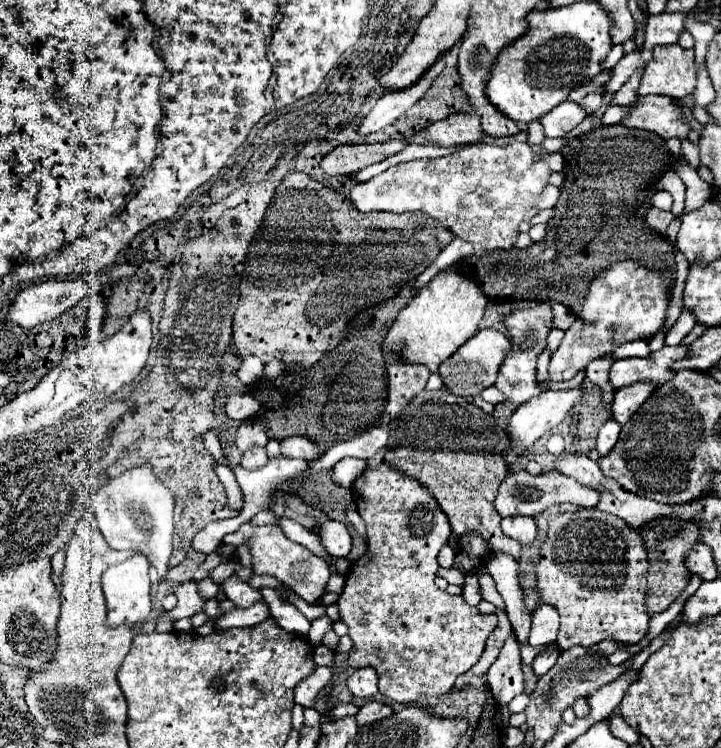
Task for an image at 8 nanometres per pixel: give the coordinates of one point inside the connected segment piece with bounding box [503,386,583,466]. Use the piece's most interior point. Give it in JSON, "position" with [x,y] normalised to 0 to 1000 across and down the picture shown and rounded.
{"position":[736,561]}

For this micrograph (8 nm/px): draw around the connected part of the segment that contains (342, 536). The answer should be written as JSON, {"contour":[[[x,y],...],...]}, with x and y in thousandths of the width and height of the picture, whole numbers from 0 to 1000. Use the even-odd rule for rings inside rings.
{"contour":[[[462,695],[448,698],[442,706],[442,719],[459,743],[467,743],[467,746],[481,743],[487,735],[484,709],[473,698],[462,698]]]}

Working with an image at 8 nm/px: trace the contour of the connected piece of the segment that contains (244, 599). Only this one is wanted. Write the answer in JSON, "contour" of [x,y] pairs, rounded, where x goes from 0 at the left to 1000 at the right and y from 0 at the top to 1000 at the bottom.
{"contour":[[[329,770],[315,773],[315,775],[307,781],[307,786],[309,786],[309,791],[315,794],[315,799],[318,799],[329,813],[343,813],[343,810],[348,810],[348,807],[365,802],[356,789],[351,789],[348,783],[343,783],[343,781],[340,781],[334,773],[329,773]]]}

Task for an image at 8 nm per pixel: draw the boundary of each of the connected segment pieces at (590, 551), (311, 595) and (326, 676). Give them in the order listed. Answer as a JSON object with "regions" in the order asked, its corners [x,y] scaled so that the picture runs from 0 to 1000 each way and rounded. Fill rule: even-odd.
{"regions":[[[[803,679],[798,684],[773,687],[759,706],[759,722],[750,727],[745,749],[745,797],[750,807],[764,807],[778,826],[775,864],[786,869],[792,864],[820,866],[836,856],[859,861],[883,861],[897,845],[897,813],[895,813],[895,770],[900,767],[900,746],[892,719],[870,703],[861,693],[834,684],[828,679]]],[[[340,698],[329,711],[315,714],[309,719],[309,725],[315,730],[323,730],[323,733],[331,733],[334,727],[340,727],[348,738],[348,751],[351,751],[351,765],[354,767],[381,770],[384,775],[390,775],[395,783],[401,783],[409,794],[415,794],[429,807],[434,807],[442,799],[442,794],[451,789],[454,775],[459,770],[451,749],[434,743],[417,727],[401,722],[387,703],[354,703],[348,698]]],[[[437,890],[437,896],[409,917],[409,941],[423,947],[434,944],[440,928],[456,914],[456,909],[459,909],[459,893]]]]}

